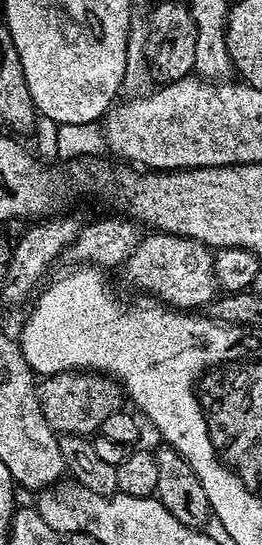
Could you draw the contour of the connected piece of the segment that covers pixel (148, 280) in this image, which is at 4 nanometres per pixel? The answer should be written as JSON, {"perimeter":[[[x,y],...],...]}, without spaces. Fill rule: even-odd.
{"perimeter":[[[147,233],[142,243],[126,257],[125,270],[127,280],[138,292],[145,292],[183,312],[209,307],[220,290],[217,280],[214,279],[214,256],[211,247],[179,234]]]}

